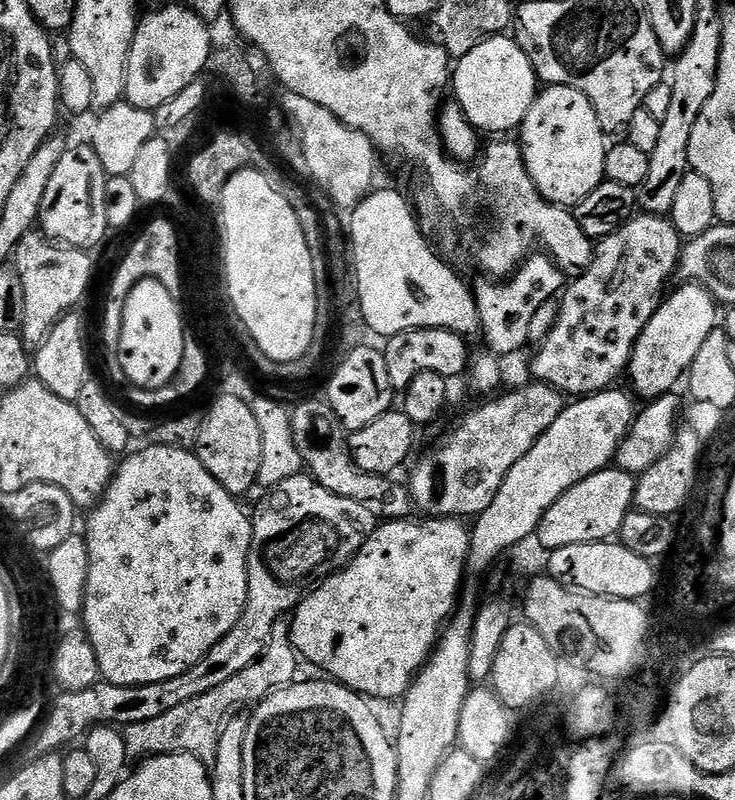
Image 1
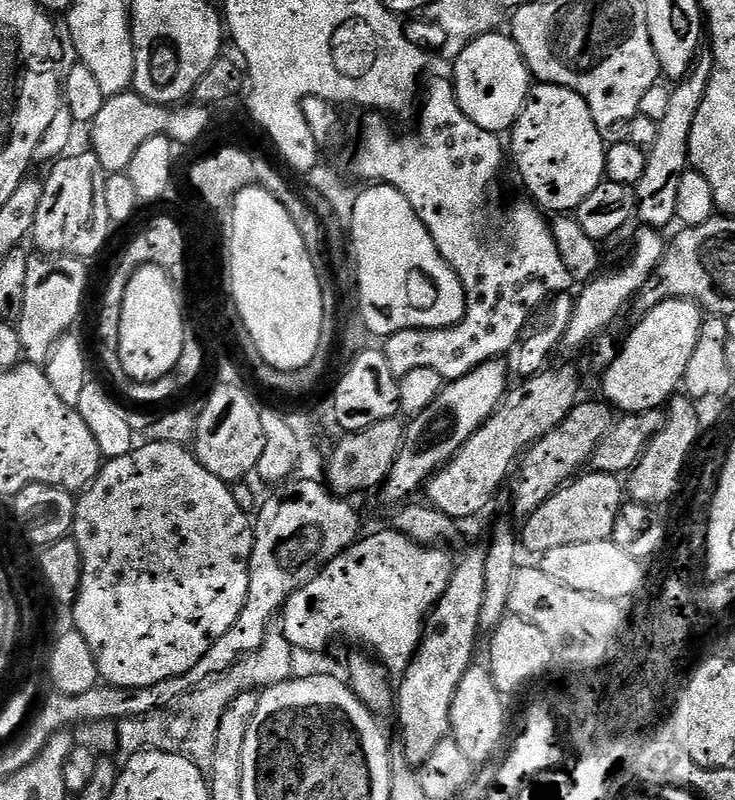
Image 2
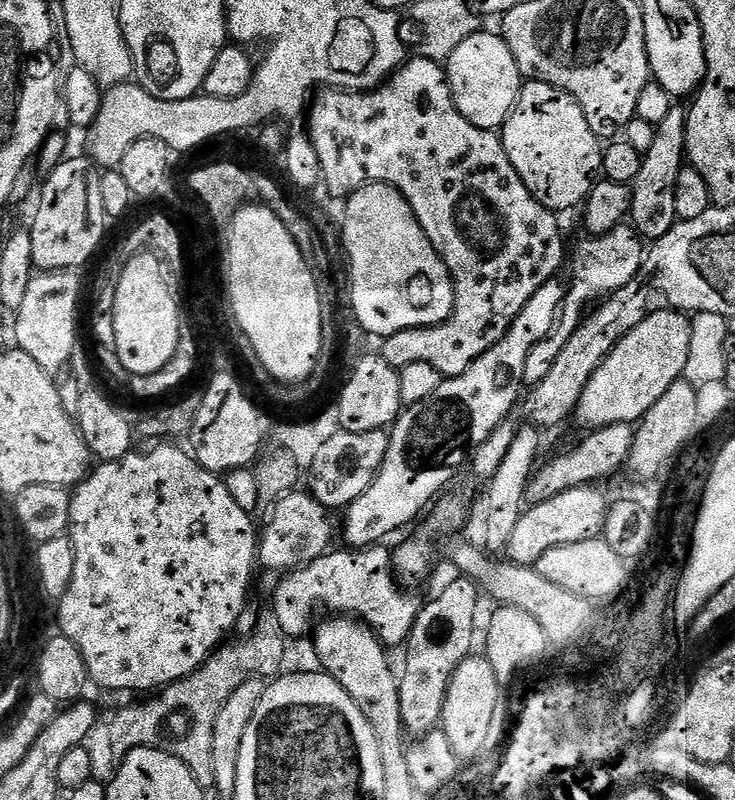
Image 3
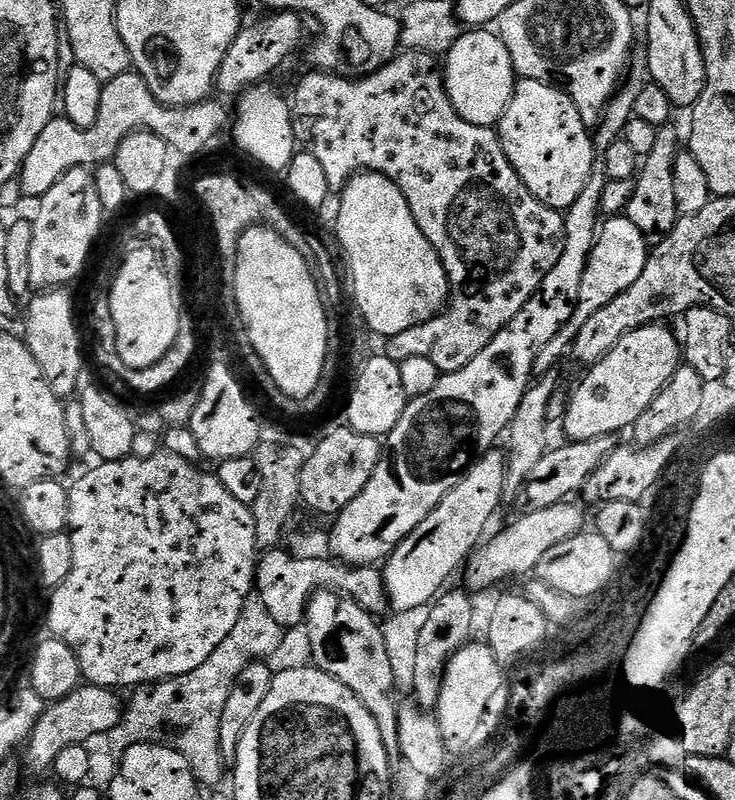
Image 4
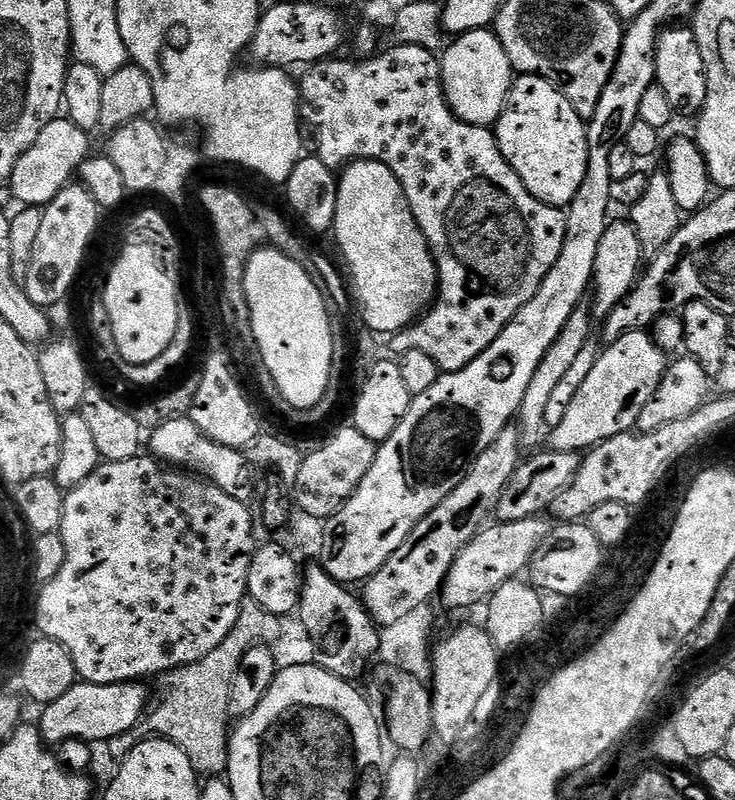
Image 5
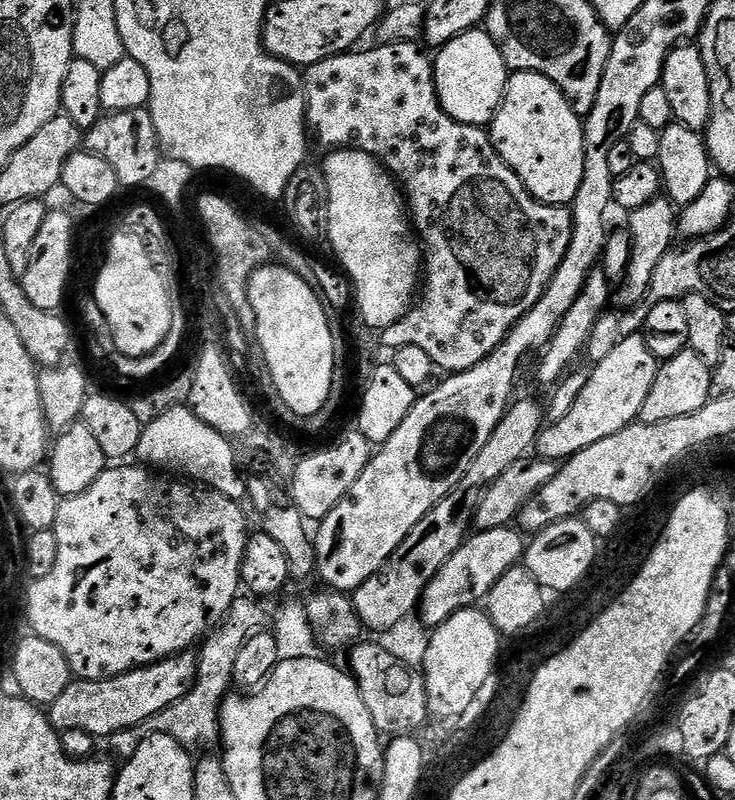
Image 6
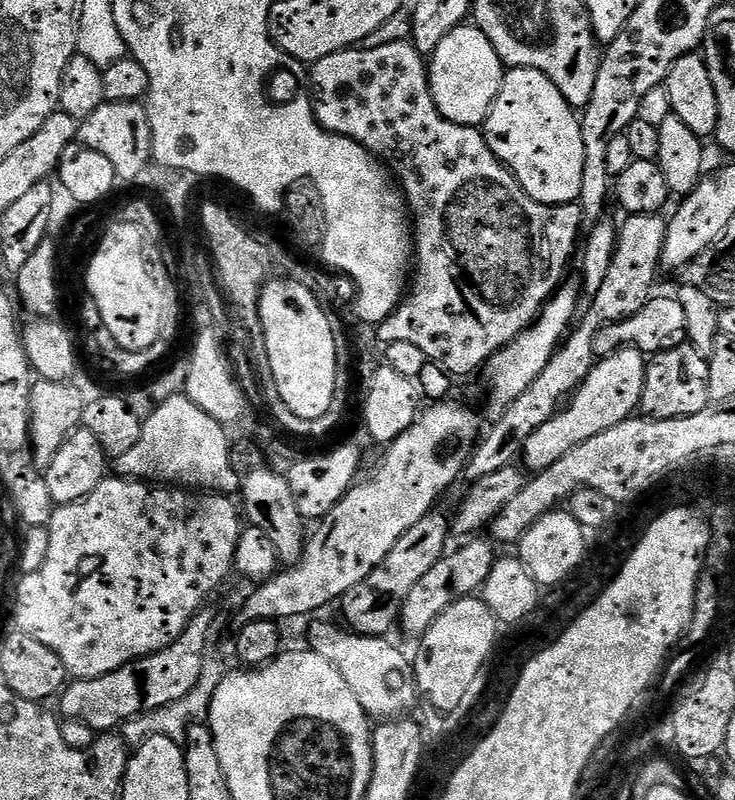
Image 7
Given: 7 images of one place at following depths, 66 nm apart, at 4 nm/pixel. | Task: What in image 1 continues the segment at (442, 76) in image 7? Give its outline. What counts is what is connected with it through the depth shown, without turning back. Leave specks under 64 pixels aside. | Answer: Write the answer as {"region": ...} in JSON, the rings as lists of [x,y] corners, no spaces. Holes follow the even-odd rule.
{"region":[[[501,34],[483,40],[470,54],[461,60],[455,61],[454,71],[450,76],[451,91],[456,91],[455,103],[462,106],[466,118],[481,133],[500,132],[496,134],[512,134],[524,123],[530,106],[538,95],[538,77],[530,58],[522,50],[522,46],[511,35]]]}

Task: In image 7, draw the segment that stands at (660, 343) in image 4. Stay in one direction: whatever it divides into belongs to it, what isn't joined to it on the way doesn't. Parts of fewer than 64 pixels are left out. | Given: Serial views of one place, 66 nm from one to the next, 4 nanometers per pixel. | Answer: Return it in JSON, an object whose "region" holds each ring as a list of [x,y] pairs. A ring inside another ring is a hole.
{"region":[[[620,348],[611,356],[603,357],[590,370],[583,386],[567,401],[566,407],[530,434],[524,443],[523,467],[532,474],[546,470],[546,466],[554,466],[558,458],[566,458],[574,446],[582,446],[582,442],[631,417],[640,408],[647,369],[646,356],[636,348]]]}

